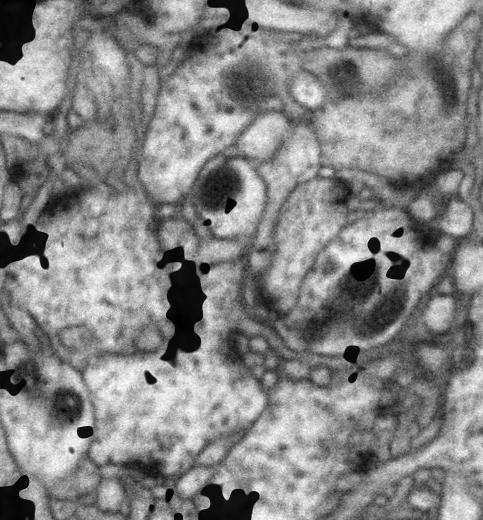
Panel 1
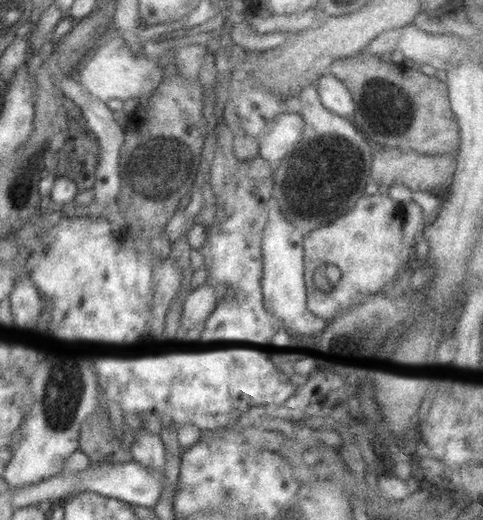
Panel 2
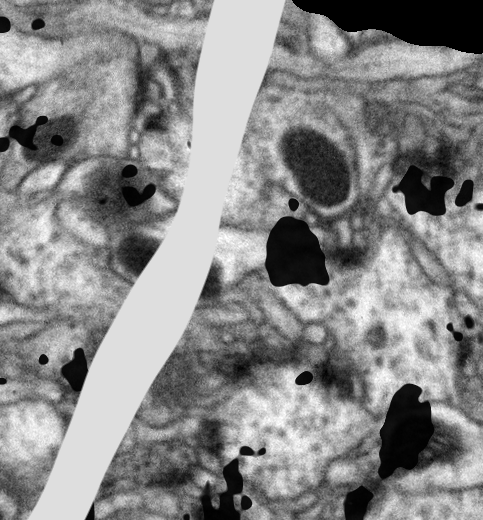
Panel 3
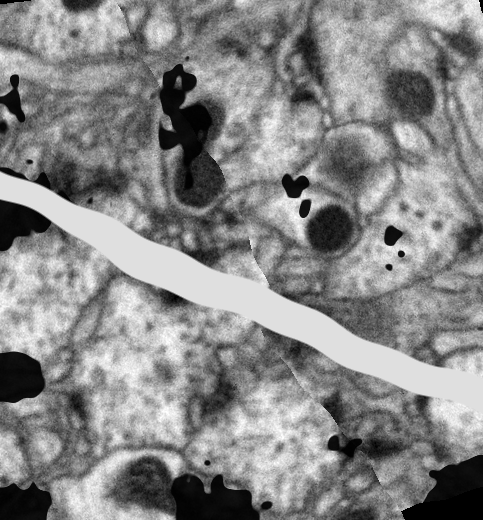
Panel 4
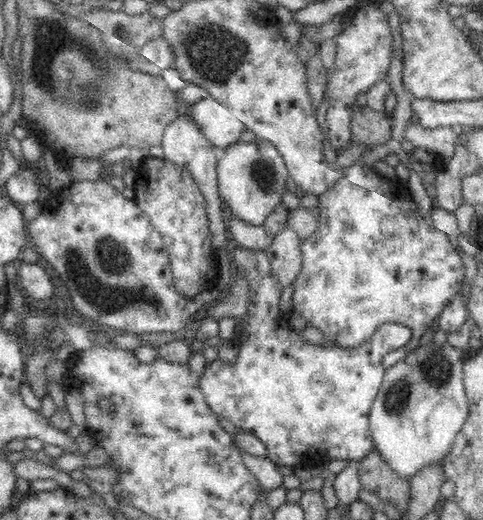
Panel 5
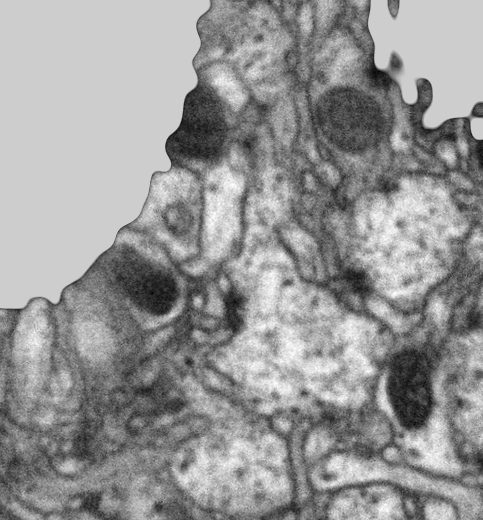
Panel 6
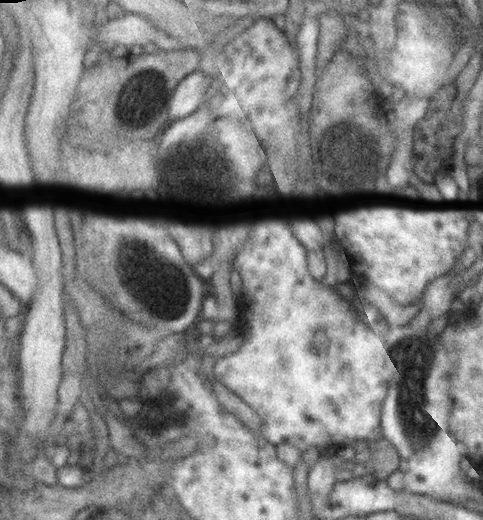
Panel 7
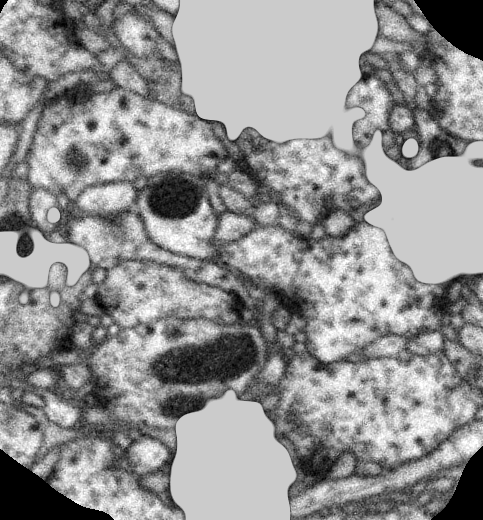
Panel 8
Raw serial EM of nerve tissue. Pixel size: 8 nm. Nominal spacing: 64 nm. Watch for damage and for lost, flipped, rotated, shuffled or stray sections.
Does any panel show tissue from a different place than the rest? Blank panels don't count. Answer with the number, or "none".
none

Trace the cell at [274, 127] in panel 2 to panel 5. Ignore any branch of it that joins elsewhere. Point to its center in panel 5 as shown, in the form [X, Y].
[219, 120]

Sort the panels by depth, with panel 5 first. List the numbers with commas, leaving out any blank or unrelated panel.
5, 1, 8, 4, 3, 7, 6, 2

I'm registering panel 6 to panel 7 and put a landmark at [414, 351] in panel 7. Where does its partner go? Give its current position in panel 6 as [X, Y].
[419, 357]

